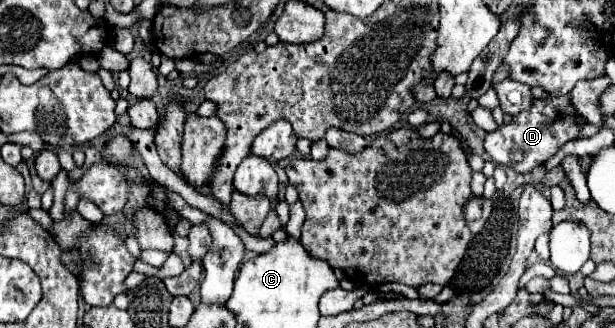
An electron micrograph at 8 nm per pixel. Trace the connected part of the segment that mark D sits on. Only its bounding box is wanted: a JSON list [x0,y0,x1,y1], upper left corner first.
[485,94,581,174]

